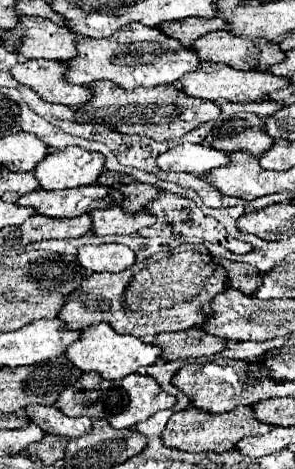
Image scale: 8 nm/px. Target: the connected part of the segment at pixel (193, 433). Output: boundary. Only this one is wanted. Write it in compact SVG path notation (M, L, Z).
M187 407L185 411L175 413L163 433L161 433L161 441L165 447L171 449L181 449L181 451L215 451L215 453L223 453L223 451L231 451L235 447L235 443L247 435L261 435L271 431L273 425L265 425L259 423L253 417L253 409L251 407L239 407L233 409L229 413L221 413L221 415L213 415L213 413L203 413L199 409Z

